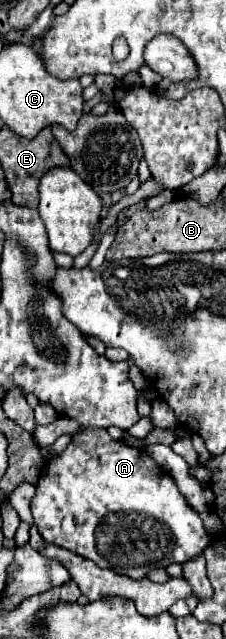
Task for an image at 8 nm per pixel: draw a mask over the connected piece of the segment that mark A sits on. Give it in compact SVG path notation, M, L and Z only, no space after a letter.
M80 427L80 431L72 435L68 447L48 459L32 499L32 515L44 541L78 553L102 569L114 569L132 579L142 579L156 567L186 563L200 555L210 543L200 515L186 505L174 479L160 469L144 449L114 441L106 429L96 427Z

